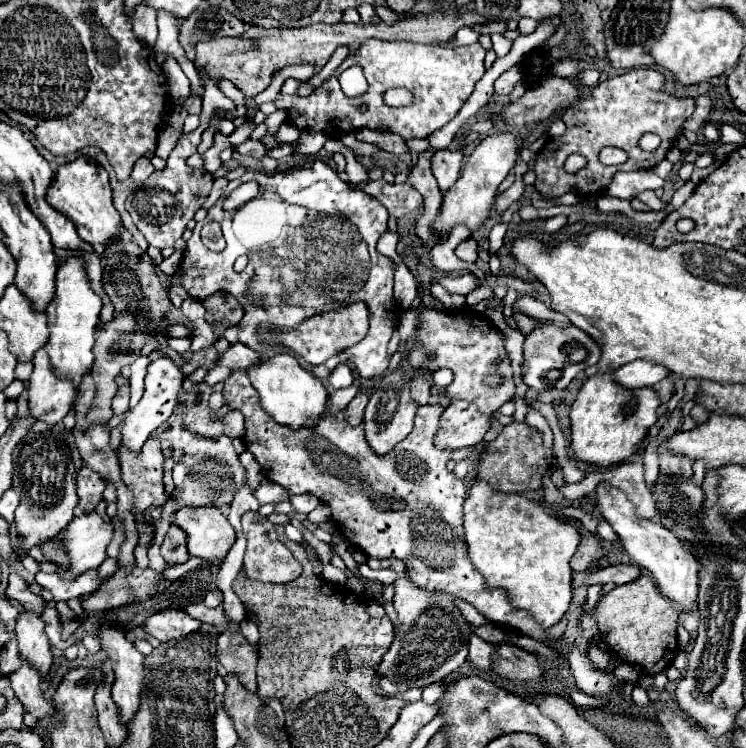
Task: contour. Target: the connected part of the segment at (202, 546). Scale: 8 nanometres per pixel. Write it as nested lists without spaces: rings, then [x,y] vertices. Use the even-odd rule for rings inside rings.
[[[180,508],[172,524],[188,536],[188,554],[210,562],[222,562],[236,540],[236,532],[220,508]]]

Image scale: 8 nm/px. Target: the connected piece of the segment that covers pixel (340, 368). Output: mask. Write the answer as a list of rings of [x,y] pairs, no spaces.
[[[338,364],[338,366],[332,370],[332,374],[328,376],[328,384],[330,384],[334,390],[346,388],[346,386],[350,386],[352,382],[354,382],[354,378],[352,378],[352,372],[350,372],[350,368],[348,368],[346,364]]]

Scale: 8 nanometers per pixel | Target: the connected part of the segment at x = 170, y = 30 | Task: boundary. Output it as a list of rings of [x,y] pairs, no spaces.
[[[158,12],[158,30],[160,30],[160,34],[158,34],[154,52],[164,52],[164,54],[170,54],[172,58],[176,58],[178,64],[182,66],[184,74],[188,76],[190,84],[192,84],[192,92],[202,96],[204,94],[204,86],[202,86],[202,80],[198,76],[198,70],[196,70],[194,62],[186,58],[186,52],[184,52],[184,48],[178,42],[176,22],[174,22],[172,16],[168,16],[168,12]]]

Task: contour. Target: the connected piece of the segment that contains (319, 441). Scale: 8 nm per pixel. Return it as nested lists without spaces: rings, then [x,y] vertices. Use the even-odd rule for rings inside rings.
[[[232,370],[232,374],[224,380],[224,398],[230,408],[236,408],[244,414],[246,420],[246,450],[254,454],[256,462],[262,466],[262,472],[268,480],[284,486],[290,494],[314,494],[320,502],[328,504],[334,514],[334,526],[338,532],[358,550],[362,550],[366,556],[372,558],[400,558],[406,562],[406,572],[412,582],[420,588],[426,590],[442,590],[448,594],[454,594],[456,598],[466,600],[472,604],[480,614],[484,614],[490,622],[500,624],[500,626],[510,626],[518,630],[524,636],[530,636],[538,642],[548,642],[552,648],[556,648],[560,654],[566,656],[566,660],[572,664],[572,676],[576,680],[578,690],[582,690],[588,696],[604,698],[608,702],[618,700],[616,692],[616,682],[614,676],[606,670],[596,668],[588,652],[582,650],[576,644],[566,644],[562,638],[552,640],[548,638],[548,632],[530,616],[526,610],[518,610],[508,602],[508,594],[502,588],[488,588],[484,576],[476,572],[472,566],[468,552],[466,552],[466,542],[464,542],[464,532],[462,532],[462,504],[466,498],[466,484],[464,480],[456,478],[454,472],[448,470],[448,460],[452,458],[452,450],[440,450],[434,444],[434,436],[440,428],[440,416],[444,408],[440,404],[426,404],[420,406],[416,412],[416,426],[414,430],[400,442],[388,456],[376,456],[364,436],[364,424],[360,428],[354,428],[346,422],[346,408],[330,412],[330,406],[326,408],[326,414],[314,424],[314,426],[302,426],[298,430],[288,428],[278,424],[262,406],[260,406],[260,396],[250,384],[250,378],[246,370]]]

